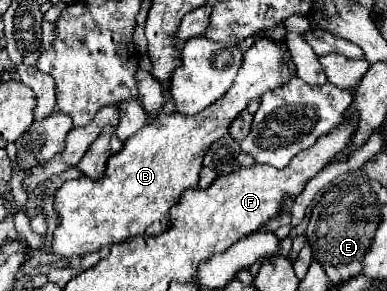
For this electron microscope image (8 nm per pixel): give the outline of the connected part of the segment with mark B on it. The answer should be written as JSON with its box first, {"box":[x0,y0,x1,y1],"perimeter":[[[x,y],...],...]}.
{"box":[52,39,294,259],"perimeter":[[[258,39],[244,53],[242,69],[222,101],[216,101],[198,115],[160,113],[152,117],[142,131],[134,133],[134,137],[124,143],[122,151],[108,159],[102,179],[92,181],[80,177],[66,181],[54,193],[58,225],[52,237],[52,253],[72,259],[100,251],[114,243],[126,243],[134,237],[160,235],[168,225],[166,217],[170,207],[178,203],[186,189],[198,185],[202,157],[210,143],[228,133],[230,123],[248,107],[252,99],[260,99],[264,91],[286,83],[292,71],[294,63],[284,43]]]}

